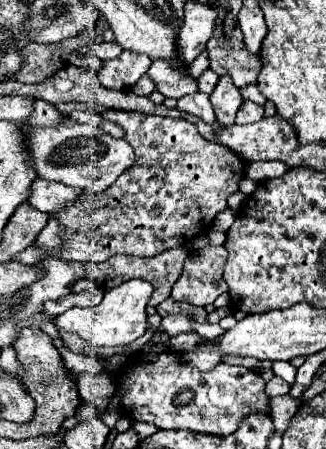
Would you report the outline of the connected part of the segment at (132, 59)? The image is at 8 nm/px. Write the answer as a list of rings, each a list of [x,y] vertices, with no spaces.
[[[123,51],[119,57],[109,59],[103,63],[103,71],[99,71],[99,79],[107,89],[117,89],[117,91],[127,91],[131,89],[143,73],[151,67],[153,59],[141,53],[133,51]]]

